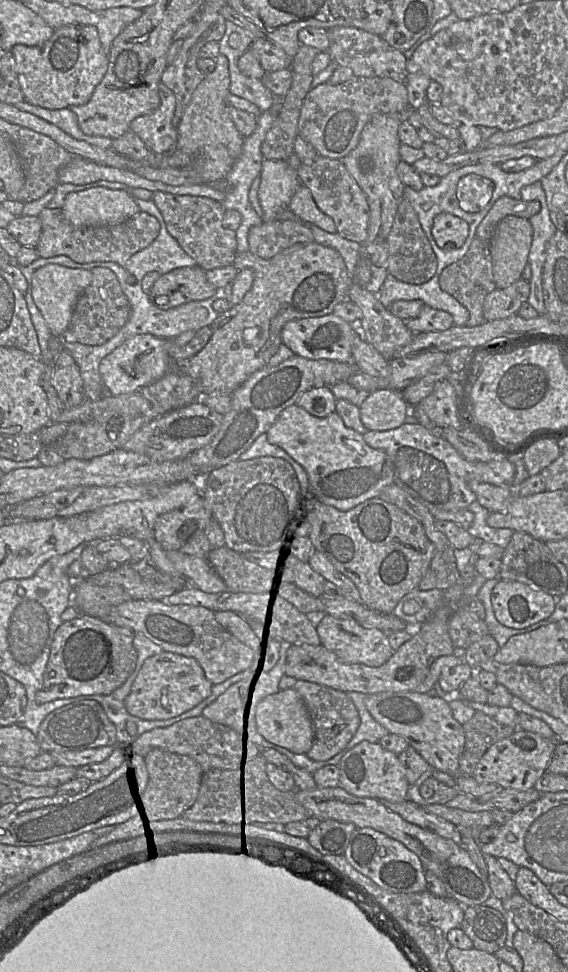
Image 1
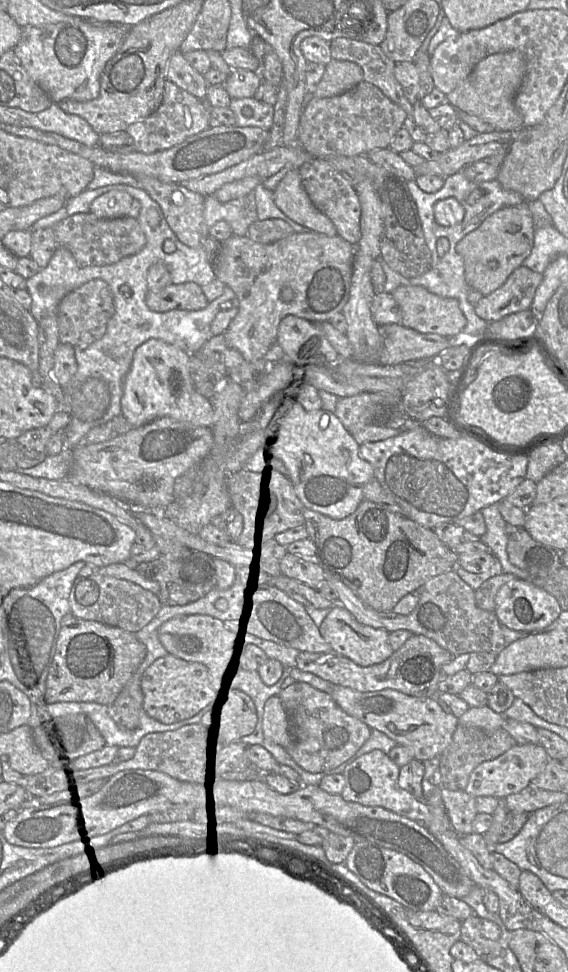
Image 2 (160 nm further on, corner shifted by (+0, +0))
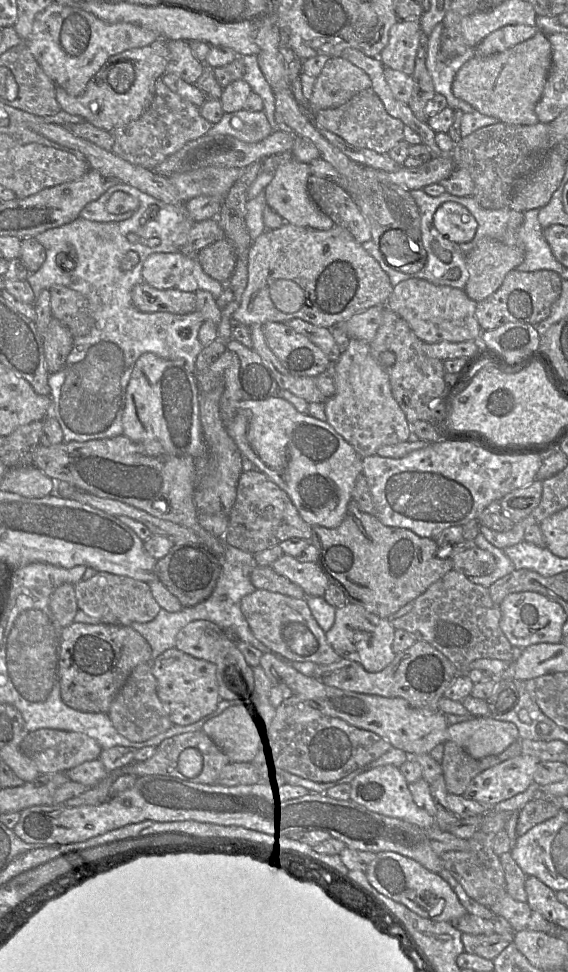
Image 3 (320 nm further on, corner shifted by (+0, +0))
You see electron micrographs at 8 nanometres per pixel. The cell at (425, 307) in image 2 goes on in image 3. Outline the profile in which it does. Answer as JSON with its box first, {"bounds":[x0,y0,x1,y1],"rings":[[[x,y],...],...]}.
{"bounds":[386,278,482,343],"rings":[[[412,278],[393,287],[386,307],[407,322],[413,333],[424,343],[459,343],[476,340],[482,334],[475,317],[477,302],[470,299],[464,289],[435,285],[425,279]]]}

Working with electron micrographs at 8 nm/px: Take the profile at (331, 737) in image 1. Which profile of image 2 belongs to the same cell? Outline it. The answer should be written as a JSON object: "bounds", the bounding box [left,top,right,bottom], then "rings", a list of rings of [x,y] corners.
{"bounds":[279,683,372,772],"rings":[[[293,683],[281,691],[279,698],[290,717],[294,734],[293,744],[285,749],[308,772],[327,772],[348,762],[371,735],[372,729],[343,711],[329,693],[307,683]]]}

